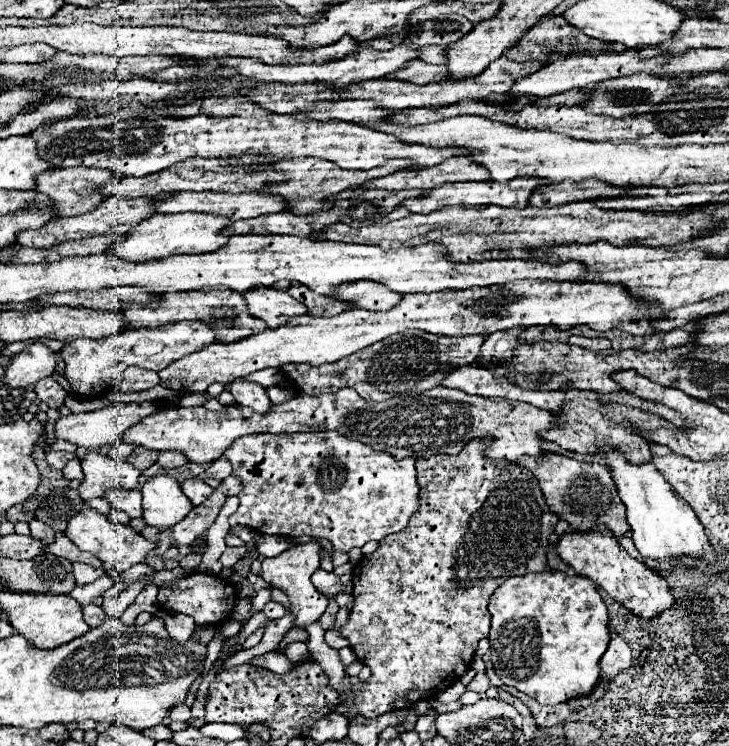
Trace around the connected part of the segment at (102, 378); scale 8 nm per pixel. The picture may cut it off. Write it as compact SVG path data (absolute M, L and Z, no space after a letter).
M177 321L177 323L169 323L165 327L155 327L155 329L125 329L121 331L121 335L117 337L113 335L103 341L89 341L89 339L69 341L61 349L61 357L65 361L65 375L73 387L73 393L95 399L107 387L119 387L123 379L123 371L129 365L137 365L151 371L161 371L169 363L181 359L183 355L199 351L215 341L217 341L217 335L207 323Z

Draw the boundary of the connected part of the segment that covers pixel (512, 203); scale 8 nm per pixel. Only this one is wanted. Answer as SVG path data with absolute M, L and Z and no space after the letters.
M521 177L521 179L513 179L509 183L449 183L443 185L439 189L427 191L425 197L419 199L407 199L405 207L413 213L431 213L437 209L445 209L451 205L463 205L463 207L487 207L487 205L503 205L503 207L527 207L529 205L529 195L531 191L535 191L541 185L549 185L549 181L543 179L533 179L533 177Z

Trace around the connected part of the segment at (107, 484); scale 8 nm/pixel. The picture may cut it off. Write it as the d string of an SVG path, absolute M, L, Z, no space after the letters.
M89 451L81 459L81 467L85 479L79 485L79 495L83 501L89 501L93 497L103 497L105 491L117 485L125 489L135 489L141 475L141 471L135 469L129 461L117 461L109 455L101 455L95 451Z

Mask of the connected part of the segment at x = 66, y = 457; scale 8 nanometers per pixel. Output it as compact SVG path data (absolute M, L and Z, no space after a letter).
M49 451L47 453L47 461L53 469L63 469L67 465L67 461L75 459L77 453L67 453L67 451Z

